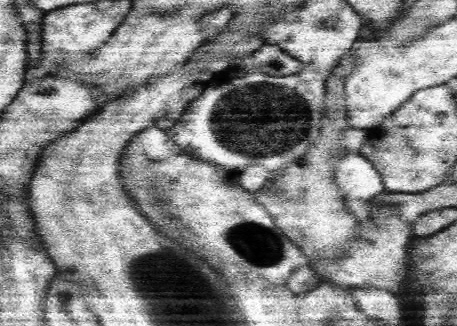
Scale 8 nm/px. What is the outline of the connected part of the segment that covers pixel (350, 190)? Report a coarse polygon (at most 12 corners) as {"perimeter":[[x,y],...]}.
{"perimeter":[[346,153],[334,169],[345,198],[370,200],[385,191],[376,167]]}

